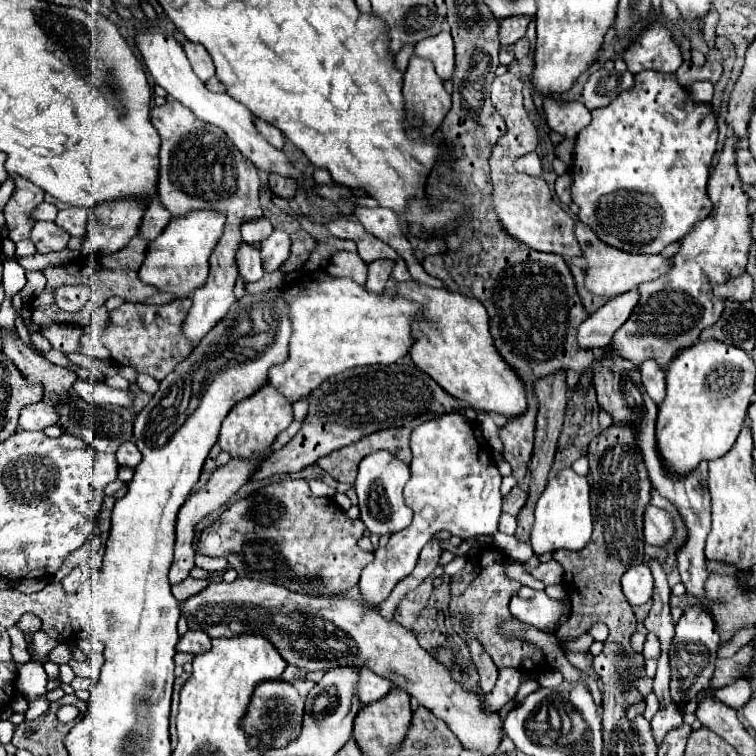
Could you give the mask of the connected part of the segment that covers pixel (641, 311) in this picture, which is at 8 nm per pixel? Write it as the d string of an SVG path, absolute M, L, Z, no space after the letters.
M728 138L720 154L718 166L708 180L708 196L712 200L712 212L694 230L682 238L680 250L672 258L672 266L658 280L638 286L640 300L630 318L612 336L604 358L622 358L640 368L642 362L654 360L664 368L678 352L694 346L700 332L712 326L724 310L726 298L714 296L714 288L746 272L748 248L752 242L750 230L750 198L742 190L738 172L734 170L734 146L736 138Z

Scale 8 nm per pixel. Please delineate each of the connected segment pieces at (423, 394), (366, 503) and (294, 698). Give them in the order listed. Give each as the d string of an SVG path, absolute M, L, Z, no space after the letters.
M374 364L346 370L334 378L328 378L318 390L308 396L310 410L302 422L298 434L278 452L270 454L254 474L254 478L268 478L278 472L298 472L318 458L340 450L352 442L362 440L384 428L408 426L414 428L432 416L458 410L458 400L446 394L428 374L416 366L406 364Z
M388 450L372 452L360 462L354 490L358 494L360 520L366 524L368 532L390 536L398 530L404 530L412 522L412 508L406 504L406 498L402 494L408 478L410 478L410 466Z
M294 680L294 682L262 682L258 690L254 690L254 698L246 718L242 718L242 728L248 736L258 736L262 744L272 748L284 748L290 740L298 736L304 714L304 700L312 690L314 682Z

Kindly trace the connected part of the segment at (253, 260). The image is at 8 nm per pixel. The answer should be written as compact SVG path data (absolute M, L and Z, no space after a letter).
M242 244L236 252L236 264L238 264L238 270L240 270L240 276L246 280L246 282L258 282L264 278L266 270L264 270L264 264L262 264L262 258L260 258L260 252L254 248L254 246L246 246Z

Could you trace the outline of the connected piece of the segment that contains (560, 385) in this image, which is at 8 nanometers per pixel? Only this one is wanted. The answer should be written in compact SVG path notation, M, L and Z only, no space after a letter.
M552 374L550 378L542 378L542 382L534 384L534 390L538 394L538 418L536 418L536 432L534 432L534 452L532 452L532 460L530 460L530 492L528 492L528 502L526 506L520 510L518 514L518 530L516 530L516 538L520 540L528 540L532 524L534 524L534 506L540 498L540 494L544 492L546 484L548 484L548 472L554 460L554 452L556 452L556 440L558 434L562 430L562 422L564 422L564 412L566 412L566 398L568 398L568 386L566 386L566 374Z

